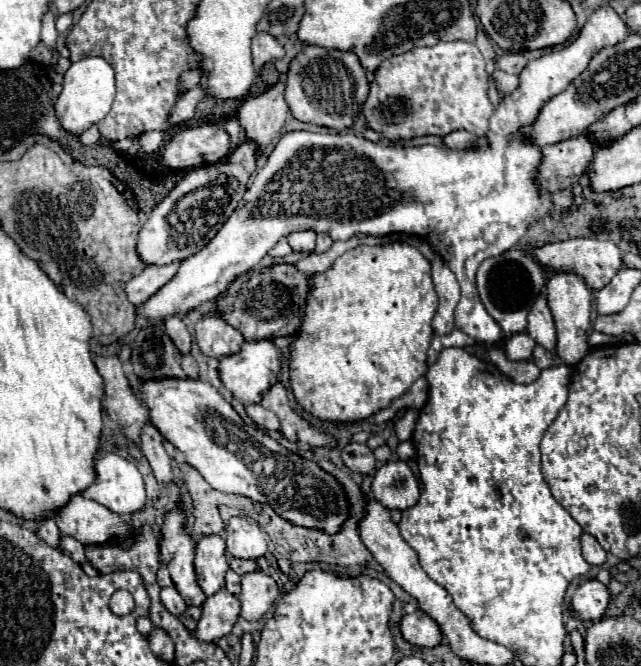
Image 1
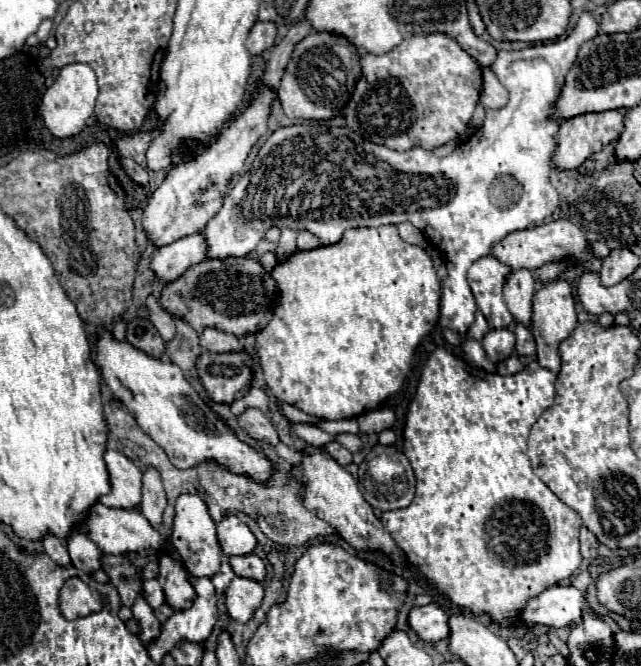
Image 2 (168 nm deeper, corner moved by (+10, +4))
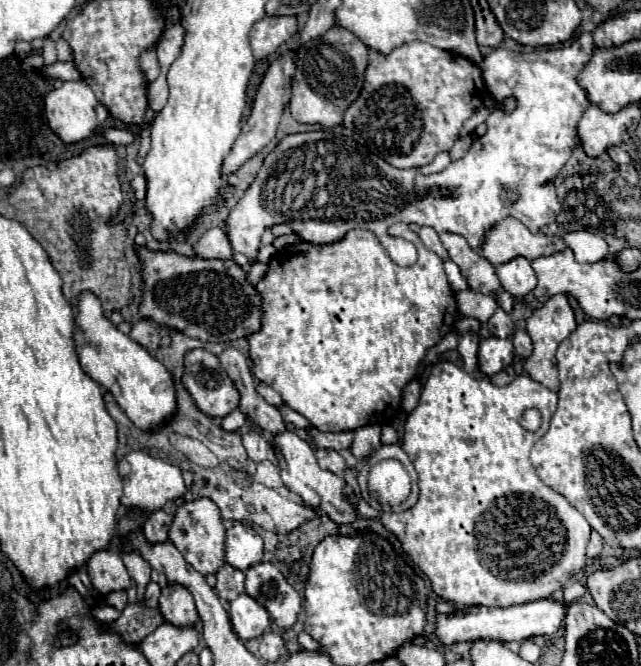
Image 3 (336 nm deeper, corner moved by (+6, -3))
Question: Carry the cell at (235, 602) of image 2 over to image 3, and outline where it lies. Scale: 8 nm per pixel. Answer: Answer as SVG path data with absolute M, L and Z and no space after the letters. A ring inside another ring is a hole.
M242 593L230 603L230 621L240 639L254 639L270 625L270 615L256 599Z

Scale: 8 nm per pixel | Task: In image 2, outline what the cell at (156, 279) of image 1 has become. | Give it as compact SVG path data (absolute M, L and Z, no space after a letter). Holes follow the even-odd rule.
M194 232L168 246L162 246L158 254L152 258L152 270L156 278L162 284L166 284L170 280L176 280L192 264L198 264L206 258L208 258L206 238L202 232Z

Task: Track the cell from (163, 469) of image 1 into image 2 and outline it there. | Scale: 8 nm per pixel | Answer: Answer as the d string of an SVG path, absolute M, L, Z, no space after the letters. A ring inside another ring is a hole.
M146 468L142 482L144 484L142 484L140 512L154 528L158 528L162 524L162 512L166 508L166 494L164 494L162 478L156 468Z

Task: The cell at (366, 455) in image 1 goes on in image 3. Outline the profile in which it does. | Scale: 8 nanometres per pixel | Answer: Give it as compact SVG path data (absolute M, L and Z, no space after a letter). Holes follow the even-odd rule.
M316 449L316 457L318 457L318 463L320 463L322 469L328 469L328 471L332 471L336 475L346 471L346 461L344 461L344 457L338 451Z

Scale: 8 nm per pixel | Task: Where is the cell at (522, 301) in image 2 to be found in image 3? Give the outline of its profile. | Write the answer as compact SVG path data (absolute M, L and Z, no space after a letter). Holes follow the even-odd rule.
M516 257L516 259L500 265L496 269L496 275L498 275L504 291L514 295L514 299L518 299L518 301L524 301L524 297L536 287L534 269L532 269L530 261L526 261L524 257Z

